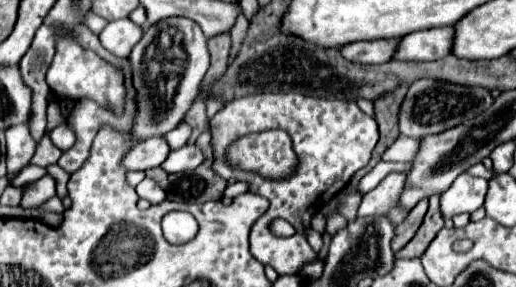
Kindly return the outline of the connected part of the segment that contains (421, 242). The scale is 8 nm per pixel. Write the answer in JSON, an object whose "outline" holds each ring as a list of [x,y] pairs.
{"outline":[[[439,194],[429,198],[429,210],[425,214],[425,220],[421,224],[421,228],[417,230],[417,234],[413,236],[413,240],[399,252],[395,252],[395,258],[415,258],[415,256],[423,256],[423,252],[427,250],[427,246],[431,244],[431,240],[437,236],[437,232],[445,226],[445,218],[441,214],[439,208]]]}

